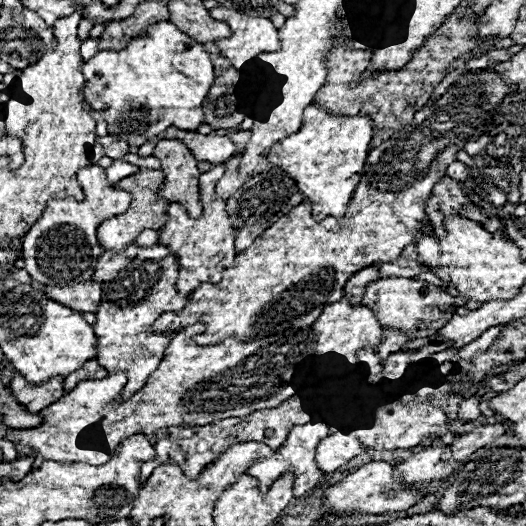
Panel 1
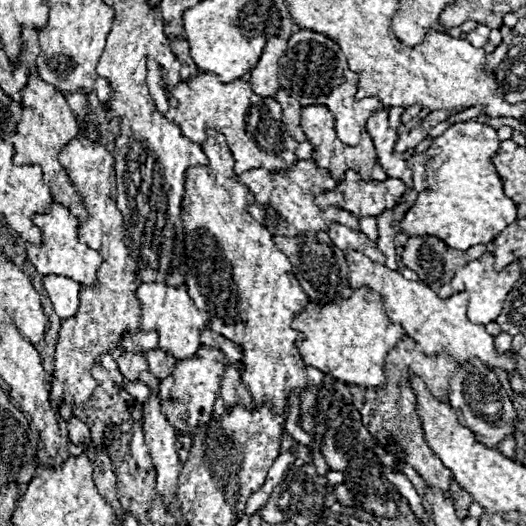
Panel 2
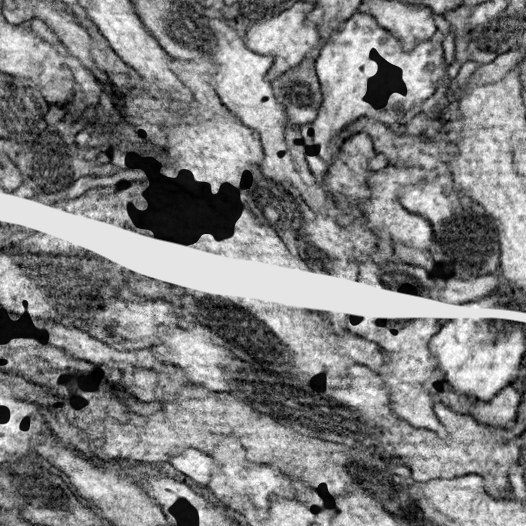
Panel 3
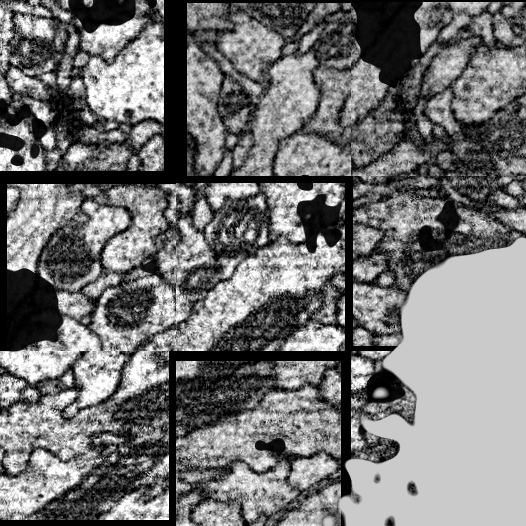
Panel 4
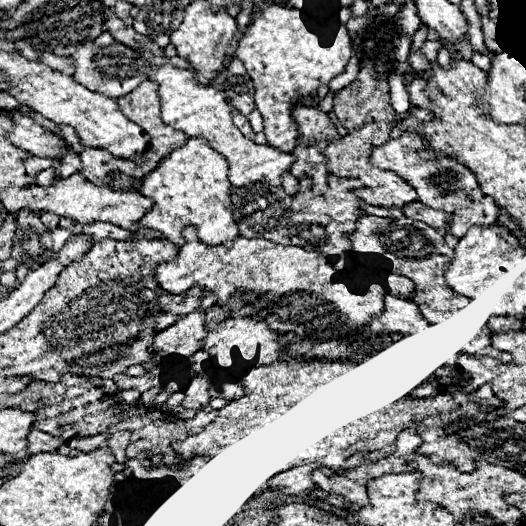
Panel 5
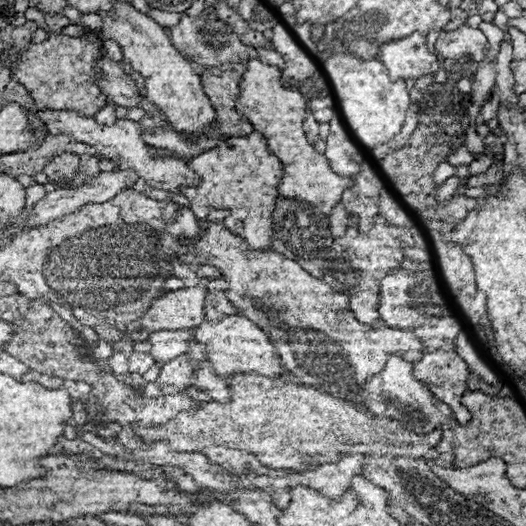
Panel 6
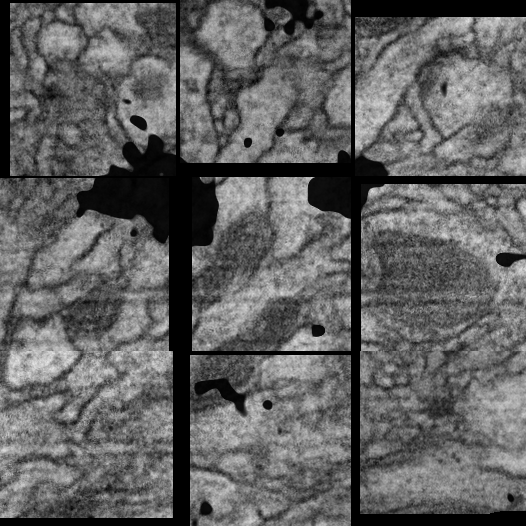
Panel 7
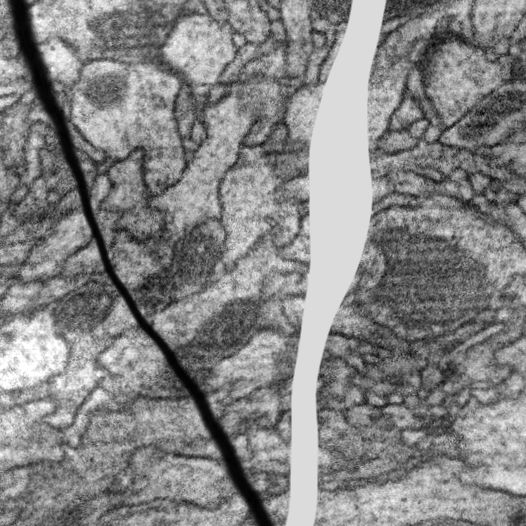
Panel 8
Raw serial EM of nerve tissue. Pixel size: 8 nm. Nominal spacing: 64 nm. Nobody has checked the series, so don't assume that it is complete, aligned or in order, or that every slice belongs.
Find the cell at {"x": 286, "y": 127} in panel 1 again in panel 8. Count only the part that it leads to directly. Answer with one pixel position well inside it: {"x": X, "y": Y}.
{"x": 198, "y": 196}

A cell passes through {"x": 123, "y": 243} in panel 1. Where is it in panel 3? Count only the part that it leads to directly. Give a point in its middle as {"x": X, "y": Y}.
{"x": 382, "y": 216}

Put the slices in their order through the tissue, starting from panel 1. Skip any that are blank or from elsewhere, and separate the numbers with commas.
1, 2, 3, 4, 5, 6, 7, 8

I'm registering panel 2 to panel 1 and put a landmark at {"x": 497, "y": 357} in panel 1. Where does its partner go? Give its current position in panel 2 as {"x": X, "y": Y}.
{"x": 126, "y": 475}

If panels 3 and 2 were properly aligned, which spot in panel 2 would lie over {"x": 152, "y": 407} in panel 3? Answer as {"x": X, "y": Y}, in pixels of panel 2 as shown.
{"x": 110, "y": 343}

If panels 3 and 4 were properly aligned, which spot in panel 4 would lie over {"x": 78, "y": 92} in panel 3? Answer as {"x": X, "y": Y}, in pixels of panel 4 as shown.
{"x": 450, "y": 111}

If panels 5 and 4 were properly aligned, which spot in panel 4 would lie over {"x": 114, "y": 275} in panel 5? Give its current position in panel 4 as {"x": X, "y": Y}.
{"x": 407, "y": 223}

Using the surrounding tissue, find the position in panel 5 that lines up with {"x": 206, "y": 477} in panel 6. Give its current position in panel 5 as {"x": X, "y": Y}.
{"x": 290, "y": 503}

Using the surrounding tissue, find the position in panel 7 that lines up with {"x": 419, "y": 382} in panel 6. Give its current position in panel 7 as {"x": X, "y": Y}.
{"x": 115, "y": 382}

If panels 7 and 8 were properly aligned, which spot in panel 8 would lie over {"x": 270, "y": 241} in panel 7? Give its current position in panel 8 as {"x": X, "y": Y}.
{"x": 224, "y": 242}

